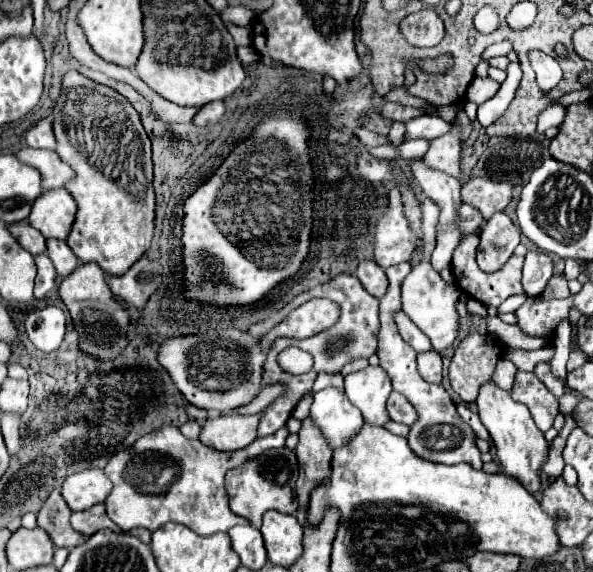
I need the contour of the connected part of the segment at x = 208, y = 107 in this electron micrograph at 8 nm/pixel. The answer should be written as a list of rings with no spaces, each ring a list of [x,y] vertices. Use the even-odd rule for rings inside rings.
[[[217,100],[217,102],[209,102],[205,104],[197,116],[193,118],[193,124],[195,126],[213,126],[213,124],[219,124],[225,116],[225,102],[223,100]]]

